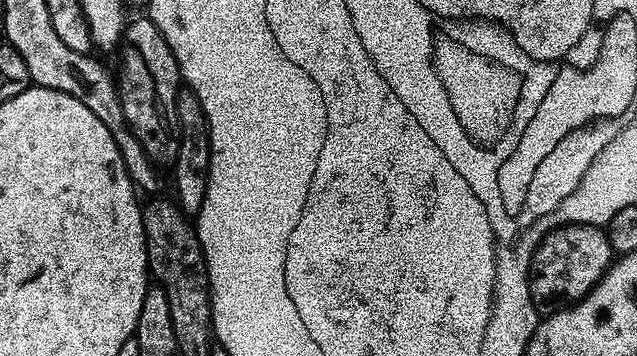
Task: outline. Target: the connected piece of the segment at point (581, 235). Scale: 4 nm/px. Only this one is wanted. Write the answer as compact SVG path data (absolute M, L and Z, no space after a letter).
M568 223L556 227L541 240L529 266L529 289L537 304L571 305L586 298L594 285L608 273L614 252L608 232L595 223Z

